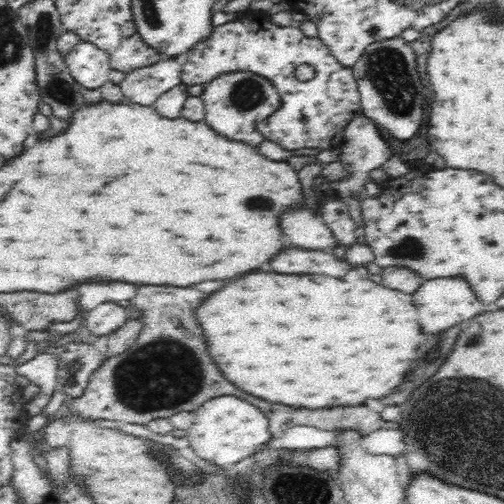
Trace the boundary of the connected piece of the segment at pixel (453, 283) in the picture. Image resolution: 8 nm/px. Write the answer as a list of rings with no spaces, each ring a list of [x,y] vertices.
[[[455,274],[452,276],[439,276],[426,280],[416,292],[418,302],[422,304],[422,322],[426,324],[426,332],[438,332],[442,328],[448,328],[456,322],[470,320],[482,312],[488,310],[488,302],[484,302],[478,295],[478,291],[468,282],[468,277],[464,274]]]

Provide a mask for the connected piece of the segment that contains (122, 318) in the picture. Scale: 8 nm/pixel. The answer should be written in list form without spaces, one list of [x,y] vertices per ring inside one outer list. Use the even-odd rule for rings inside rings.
[[[104,300],[88,311],[87,329],[96,337],[108,336],[112,331],[125,324],[128,312],[129,307],[122,306],[114,300]]]

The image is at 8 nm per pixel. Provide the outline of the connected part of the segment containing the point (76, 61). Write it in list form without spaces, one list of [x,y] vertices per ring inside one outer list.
[[[80,41],[66,53],[66,63],[84,88],[99,89],[109,81],[111,64],[108,53],[94,43]]]

